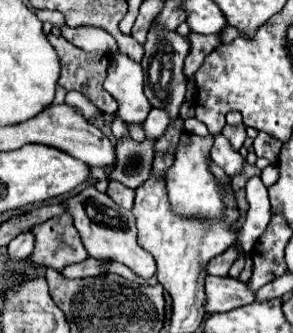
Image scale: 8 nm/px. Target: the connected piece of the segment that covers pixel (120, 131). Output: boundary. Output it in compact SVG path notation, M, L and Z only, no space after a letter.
M114 117L114 121L112 121L110 129L112 129L112 135L116 137L116 141L122 141L124 137L130 137L128 125L130 125L130 123L124 123L124 119L120 119L120 117Z

